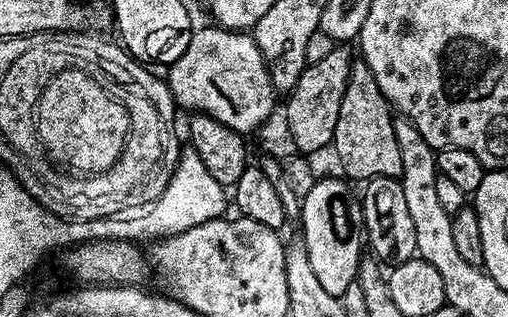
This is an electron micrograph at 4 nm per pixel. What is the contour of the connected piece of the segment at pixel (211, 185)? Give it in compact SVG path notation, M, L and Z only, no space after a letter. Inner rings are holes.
M183 149L179 152L179 160L175 162L167 188L163 190L159 199L142 212L143 231L147 235L155 235L151 237L176 235L185 229L193 229L193 225L201 225L210 219L220 218L226 212L223 210L226 209L227 203L229 207L228 192L205 169L205 164L197 152Z

